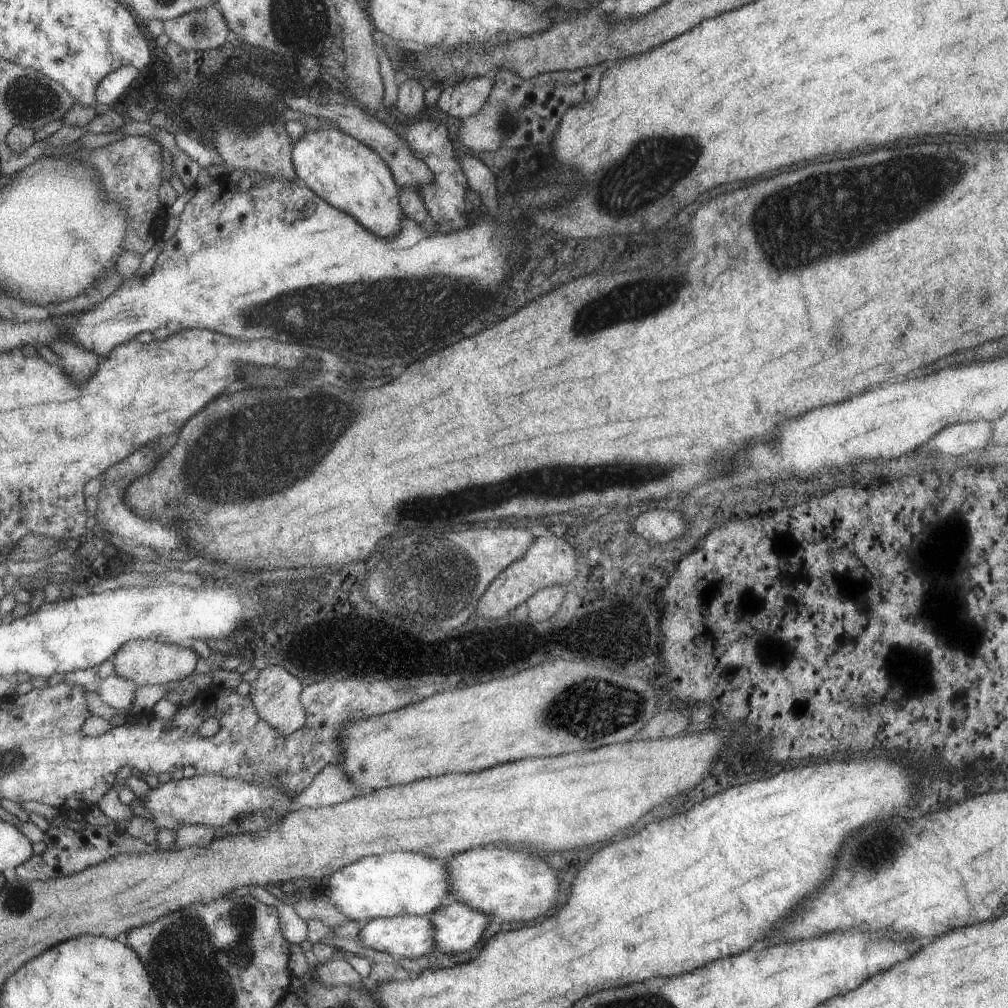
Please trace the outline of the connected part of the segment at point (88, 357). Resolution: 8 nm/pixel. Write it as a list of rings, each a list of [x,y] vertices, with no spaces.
[[[72,340],[54,342],[52,352],[60,358],[60,366],[72,376],[72,380],[86,380],[98,368],[98,356]]]

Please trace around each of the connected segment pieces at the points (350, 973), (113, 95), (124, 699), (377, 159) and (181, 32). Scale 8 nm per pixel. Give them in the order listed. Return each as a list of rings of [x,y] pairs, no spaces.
[[[340,955],[330,959],[323,965],[315,967],[315,980],[320,981],[327,987],[335,986],[358,986],[363,981],[362,976]]]
[[[124,65],[110,74],[106,74],[96,86],[96,102],[102,104],[118,104],[118,98],[136,78],[140,71],[132,65]]]
[[[110,674],[106,678],[98,678],[96,693],[105,704],[123,711],[131,706],[137,687],[118,674]]]
[[[326,127],[320,130],[306,130],[304,136],[292,146],[291,156],[300,183],[306,184],[312,192],[324,199],[326,204],[352,216],[362,228],[370,230],[378,238],[394,238],[400,232],[404,210],[398,200],[399,188],[389,166],[377,152],[339,128]]]
[[[217,4],[165,20],[163,27],[171,42],[196,52],[220,48],[231,31]]]

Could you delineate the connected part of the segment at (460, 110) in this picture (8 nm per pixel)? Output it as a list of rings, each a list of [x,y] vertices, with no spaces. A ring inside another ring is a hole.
[[[484,74],[474,76],[472,80],[462,80],[458,84],[447,85],[442,89],[436,108],[447,116],[466,118],[470,114],[480,112],[492,88],[494,88],[494,79],[486,78]]]

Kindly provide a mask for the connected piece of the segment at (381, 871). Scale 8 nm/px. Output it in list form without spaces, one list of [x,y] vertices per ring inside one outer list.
[[[394,852],[382,856],[368,856],[350,866],[340,868],[325,882],[325,895],[336,904],[336,908],[354,924],[363,925],[377,918],[394,918],[395,916],[429,916],[439,905],[439,901],[450,896],[450,876],[443,860],[426,858],[416,852]]]

